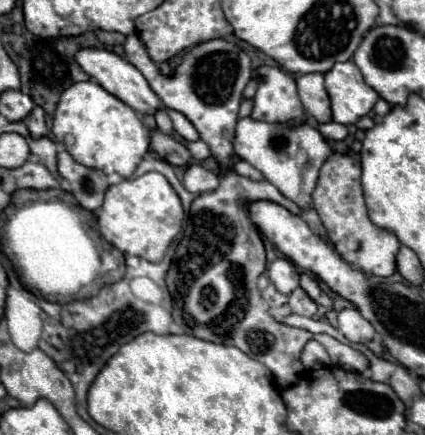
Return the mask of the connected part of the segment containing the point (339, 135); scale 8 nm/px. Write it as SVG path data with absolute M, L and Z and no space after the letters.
M327 122L319 126L319 132L327 140L343 140L347 136L347 126L339 126L337 122Z

